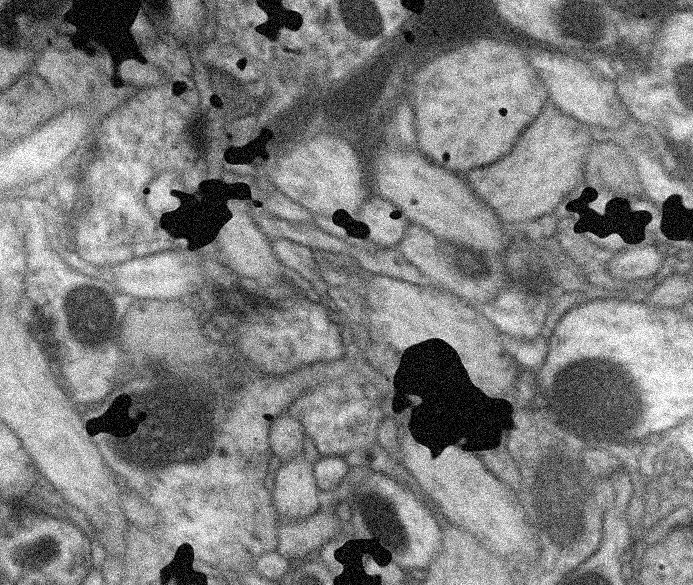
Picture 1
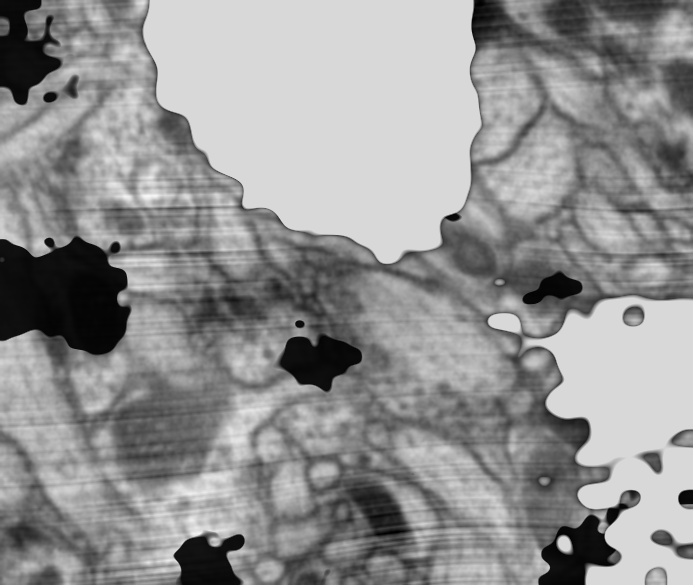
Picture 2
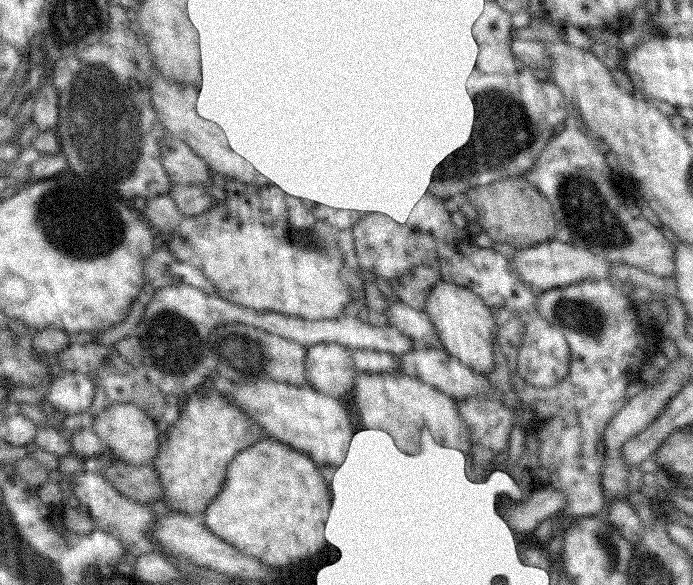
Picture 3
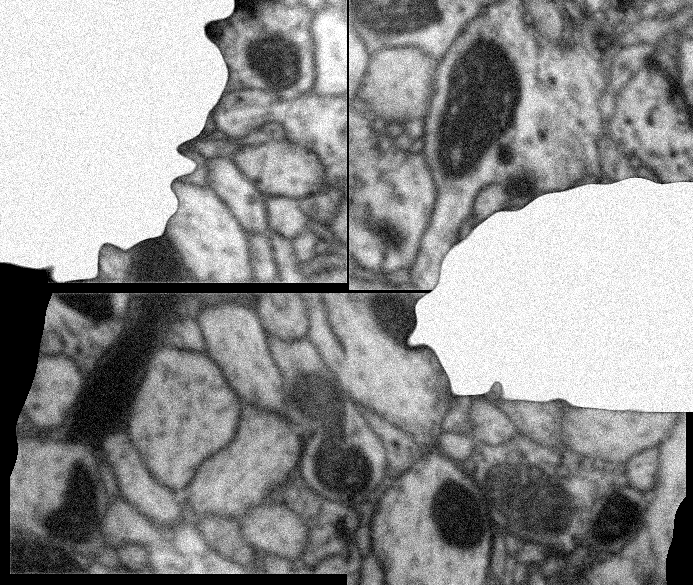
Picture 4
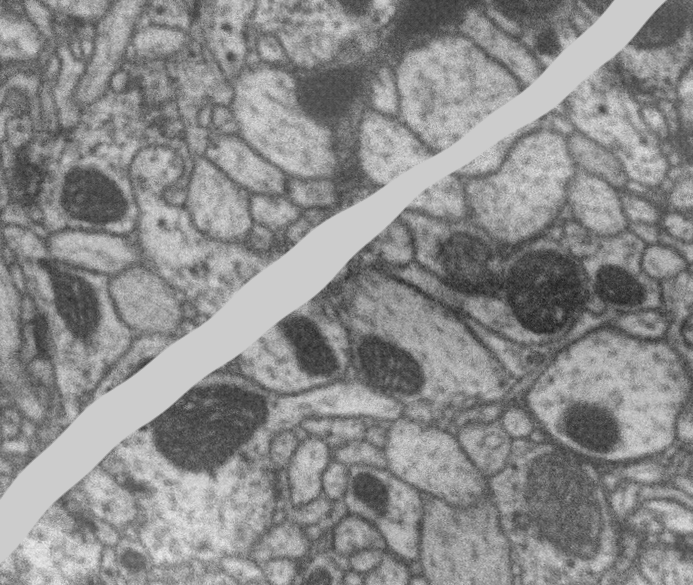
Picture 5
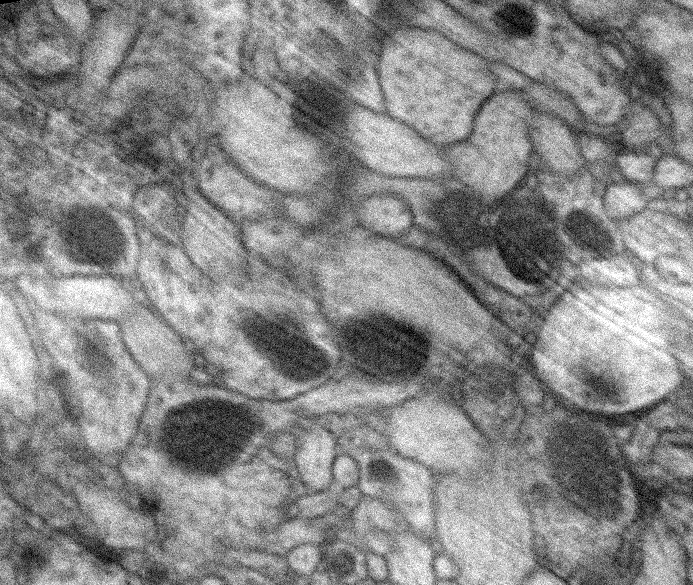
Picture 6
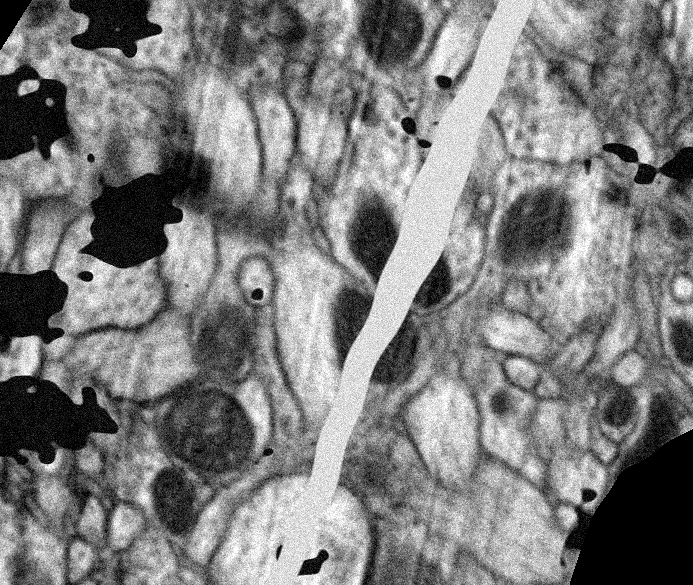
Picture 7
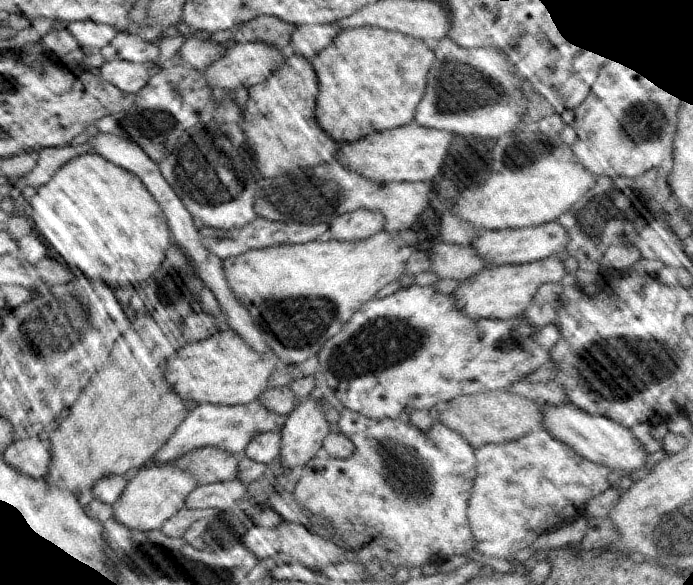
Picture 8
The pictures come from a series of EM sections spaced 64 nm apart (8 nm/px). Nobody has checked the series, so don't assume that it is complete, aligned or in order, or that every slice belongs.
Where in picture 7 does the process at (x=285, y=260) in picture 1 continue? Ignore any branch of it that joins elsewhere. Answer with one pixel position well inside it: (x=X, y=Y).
(x=297, y=188)

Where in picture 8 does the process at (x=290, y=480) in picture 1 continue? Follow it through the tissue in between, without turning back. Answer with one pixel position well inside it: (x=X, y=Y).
(x=303, y=431)

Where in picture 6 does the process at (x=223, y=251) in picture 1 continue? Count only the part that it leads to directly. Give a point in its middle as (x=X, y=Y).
(x=214, y=243)

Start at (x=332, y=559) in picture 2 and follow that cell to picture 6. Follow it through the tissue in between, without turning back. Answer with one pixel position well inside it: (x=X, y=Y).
(x=369, y=515)

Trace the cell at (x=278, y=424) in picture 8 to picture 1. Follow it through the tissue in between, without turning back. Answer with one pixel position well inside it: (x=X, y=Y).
(x=395, y=526)

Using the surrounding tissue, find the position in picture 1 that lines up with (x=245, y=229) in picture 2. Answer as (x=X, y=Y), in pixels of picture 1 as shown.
(x=254, y=229)

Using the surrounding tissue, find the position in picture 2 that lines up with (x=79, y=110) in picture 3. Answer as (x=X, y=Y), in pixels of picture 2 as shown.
(x=573, y=513)

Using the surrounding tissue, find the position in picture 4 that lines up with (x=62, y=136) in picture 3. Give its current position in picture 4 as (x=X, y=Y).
(x=521, y=533)

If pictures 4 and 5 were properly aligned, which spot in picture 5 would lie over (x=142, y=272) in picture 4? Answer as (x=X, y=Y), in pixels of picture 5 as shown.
(x=333, y=71)

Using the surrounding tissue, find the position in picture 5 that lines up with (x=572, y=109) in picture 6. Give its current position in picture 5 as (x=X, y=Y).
(x=612, y=164)

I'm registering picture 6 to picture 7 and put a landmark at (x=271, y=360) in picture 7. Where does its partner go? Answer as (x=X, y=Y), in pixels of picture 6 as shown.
(x=455, y=262)

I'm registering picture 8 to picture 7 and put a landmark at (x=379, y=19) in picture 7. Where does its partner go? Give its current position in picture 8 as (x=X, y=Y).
(x=622, y=358)

